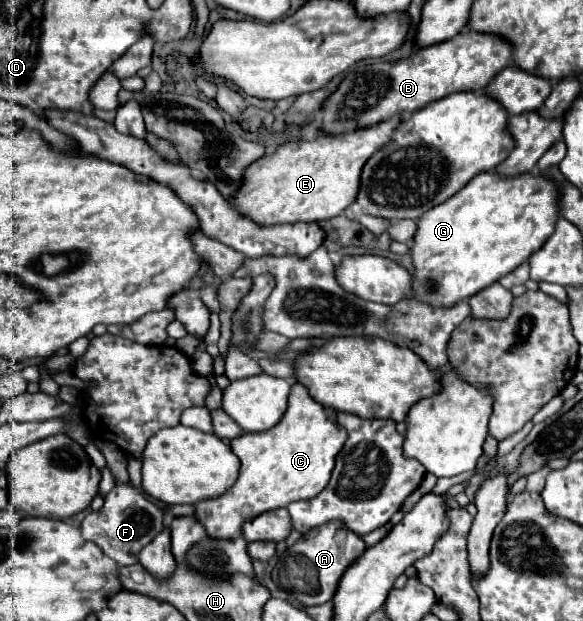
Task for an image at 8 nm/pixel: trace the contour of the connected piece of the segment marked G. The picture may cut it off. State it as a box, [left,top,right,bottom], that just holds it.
[413,171,559,305]

